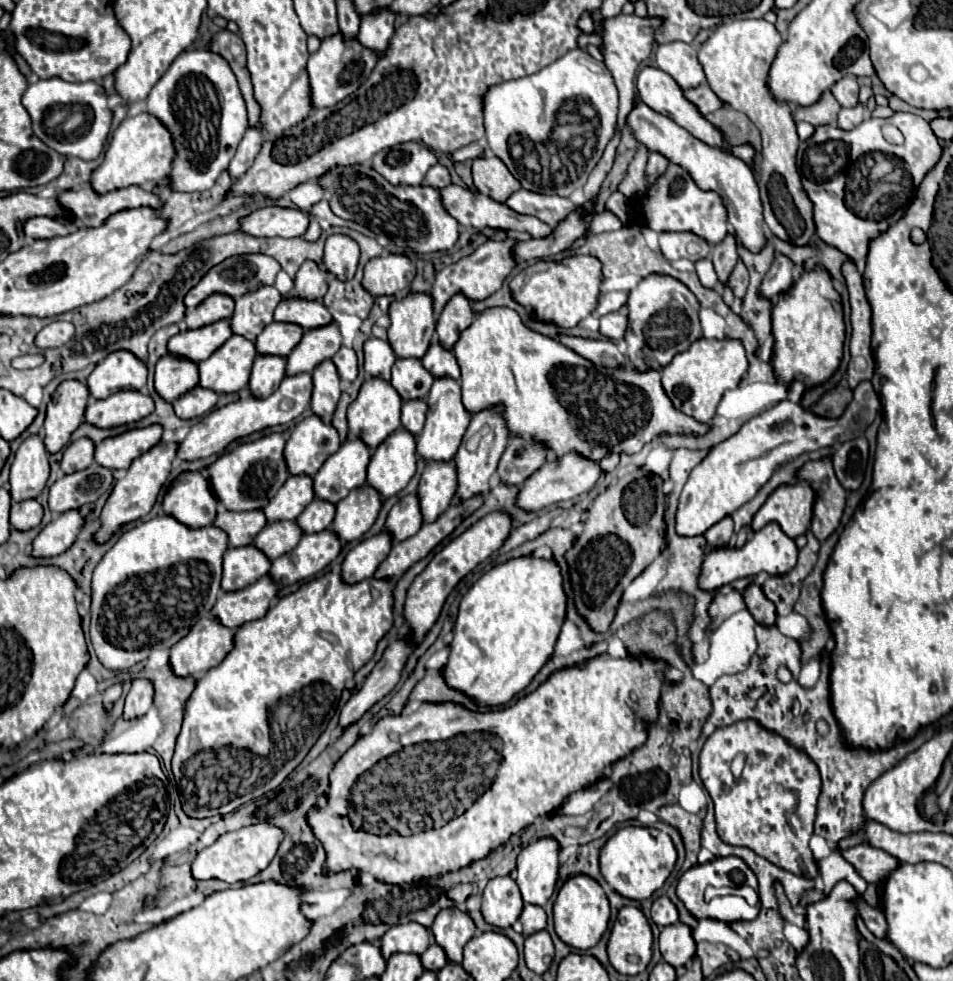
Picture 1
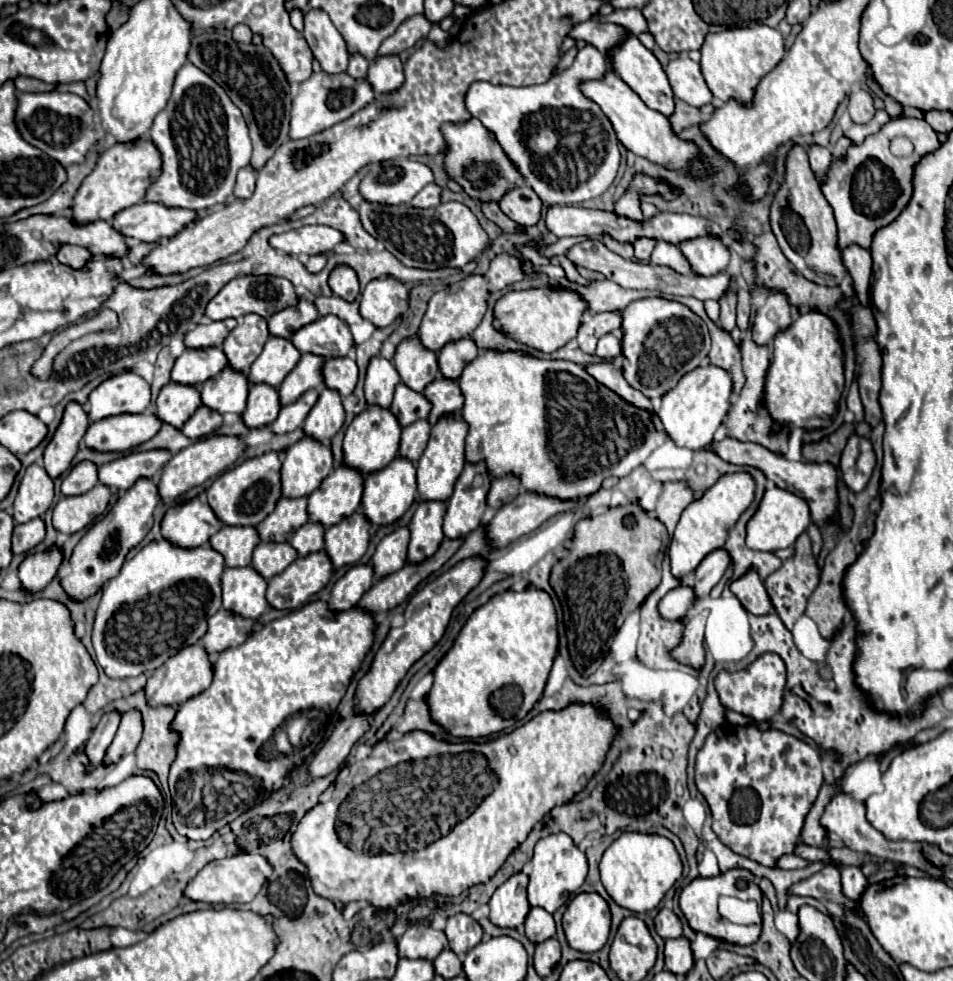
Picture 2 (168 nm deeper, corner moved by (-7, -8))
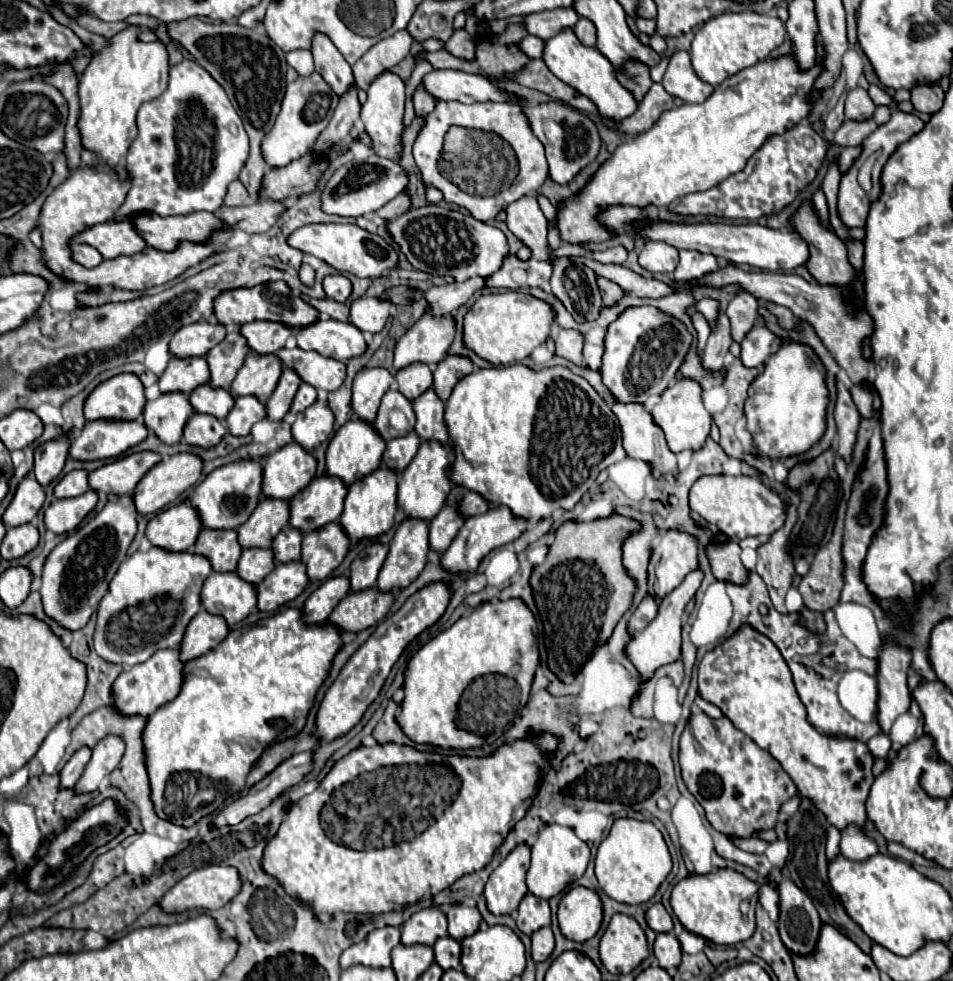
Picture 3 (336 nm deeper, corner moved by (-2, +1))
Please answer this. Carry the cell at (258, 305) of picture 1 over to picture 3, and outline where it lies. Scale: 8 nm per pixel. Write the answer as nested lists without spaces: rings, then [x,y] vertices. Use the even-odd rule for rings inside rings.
[[[239,325],[235,329],[229,329],[225,339],[205,355],[211,369],[209,383],[213,387],[229,387],[231,381],[235,379],[237,369],[243,365],[245,355],[249,353],[247,341],[243,341],[239,329],[241,329]]]

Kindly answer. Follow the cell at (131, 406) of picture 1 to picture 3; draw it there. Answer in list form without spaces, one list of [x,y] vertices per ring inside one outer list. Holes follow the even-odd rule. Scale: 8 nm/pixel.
[[[89,421],[85,423],[83,431],[73,439],[69,447],[69,455],[73,459],[89,461],[89,459],[109,459],[119,457],[129,447],[141,443],[147,437],[149,429],[141,421]]]

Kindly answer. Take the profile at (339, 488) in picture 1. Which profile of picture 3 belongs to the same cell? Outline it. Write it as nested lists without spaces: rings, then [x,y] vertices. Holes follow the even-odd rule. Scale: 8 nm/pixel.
[[[319,475],[289,501],[289,523],[303,533],[309,533],[331,521],[337,521],[343,513],[345,495],[347,485],[339,477]]]

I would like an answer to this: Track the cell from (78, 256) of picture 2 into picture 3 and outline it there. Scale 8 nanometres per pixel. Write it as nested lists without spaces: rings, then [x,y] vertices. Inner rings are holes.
[[[73,243],[71,245],[71,253],[73,253],[73,261],[83,265],[83,267],[95,267],[103,261],[101,253],[97,249],[93,249],[91,245],[81,245],[81,243]]]

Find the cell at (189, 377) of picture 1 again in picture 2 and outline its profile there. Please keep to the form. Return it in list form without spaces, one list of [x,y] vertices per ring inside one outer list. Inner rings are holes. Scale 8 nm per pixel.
[[[174,382],[166,384],[156,398],[156,416],[180,430],[184,422],[200,408],[200,392],[194,386],[176,386]]]

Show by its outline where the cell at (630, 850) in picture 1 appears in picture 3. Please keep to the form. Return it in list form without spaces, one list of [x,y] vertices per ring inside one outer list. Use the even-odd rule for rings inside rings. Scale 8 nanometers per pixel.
[[[617,819],[609,831],[609,835],[601,841],[597,857],[595,857],[595,875],[597,881],[601,885],[601,889],[615,901],[621,903],[629,903],[629,905],[639,905],[649,901],[655,891],[659,889],[659,885],[665,881],[665,877],[671,871],[671,855],[667,849],[667,843],[661,835],[661,831],[649,823],[649,821],[635,821],[635,819]]]

